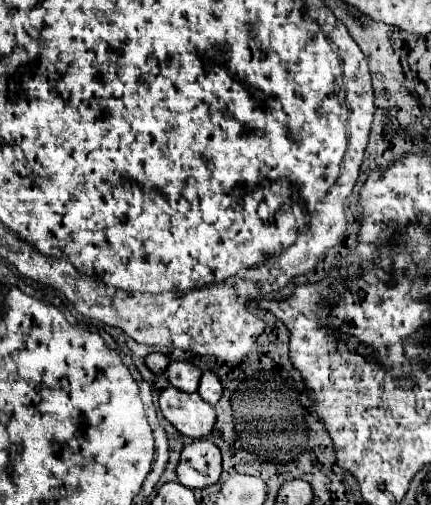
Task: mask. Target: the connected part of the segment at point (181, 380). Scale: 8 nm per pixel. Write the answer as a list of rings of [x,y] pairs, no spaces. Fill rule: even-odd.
[[[175,360],[167,366],[167,378],[175,388],[181,388],[183,392],[197,392],[201,368],[187,360]]]

